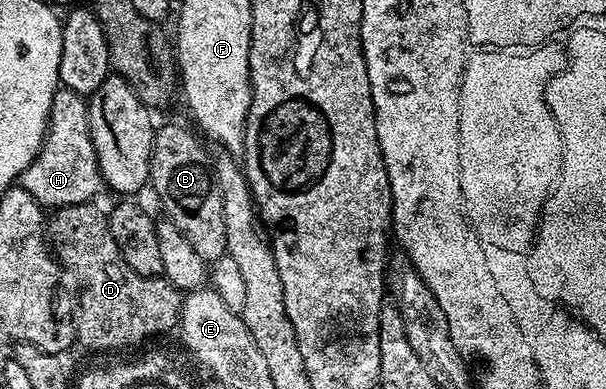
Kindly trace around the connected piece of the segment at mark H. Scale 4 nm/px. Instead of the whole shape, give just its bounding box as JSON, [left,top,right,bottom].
[18,85,105,209]

